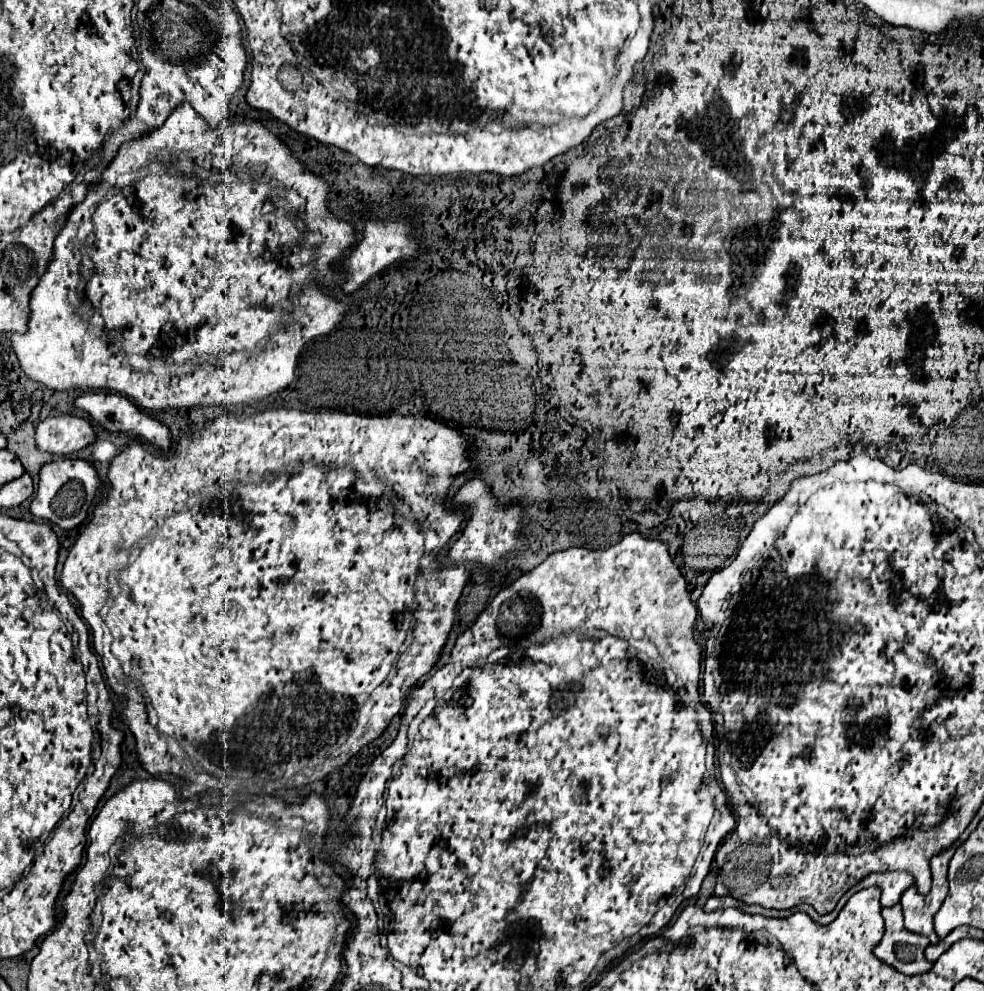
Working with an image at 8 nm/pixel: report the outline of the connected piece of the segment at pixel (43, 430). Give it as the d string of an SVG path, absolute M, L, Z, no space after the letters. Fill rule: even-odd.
M59 415L59 417L49 417L41 421L37 425L35 439L41 451L67 457L95 443L97 433L91 427L91 423L81 417Z

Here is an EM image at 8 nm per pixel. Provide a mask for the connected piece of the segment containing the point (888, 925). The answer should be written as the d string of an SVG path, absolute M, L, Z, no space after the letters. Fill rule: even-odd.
M899 903L881 911L885 919L885 935L873 949L875 957L883 963L895 967L903 975L927 973L933 965L925 959L923 951L929 945L929 939L917 933L911 933L903 927L903 915Z

